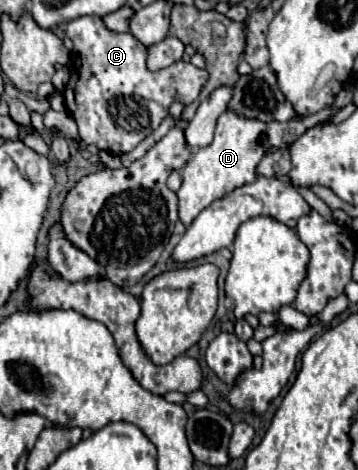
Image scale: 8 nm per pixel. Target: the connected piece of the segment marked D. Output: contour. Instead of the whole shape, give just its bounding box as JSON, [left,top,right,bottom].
[176,111,332,227]

